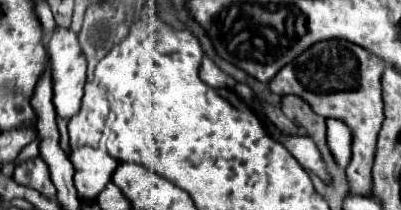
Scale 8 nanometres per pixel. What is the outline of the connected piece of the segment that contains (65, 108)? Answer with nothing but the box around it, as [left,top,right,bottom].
[48,28,86,118]

